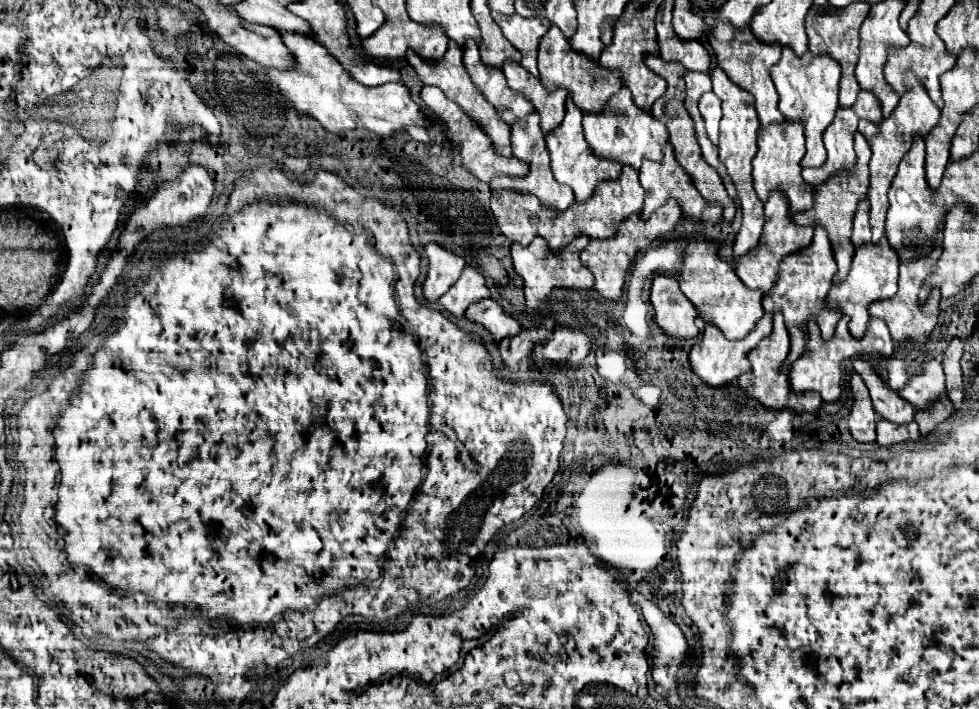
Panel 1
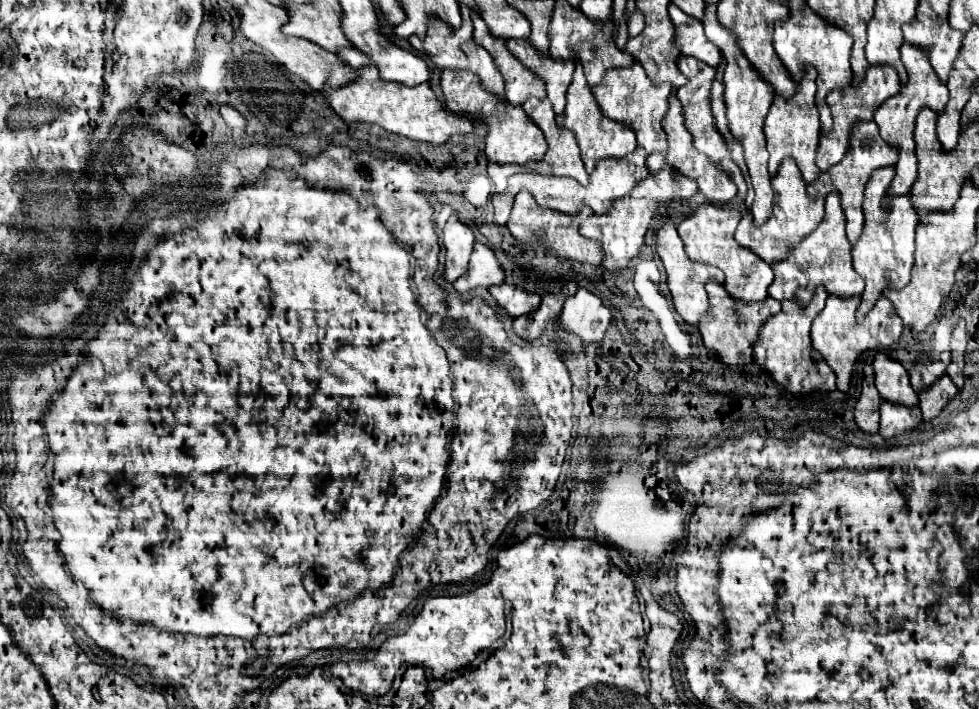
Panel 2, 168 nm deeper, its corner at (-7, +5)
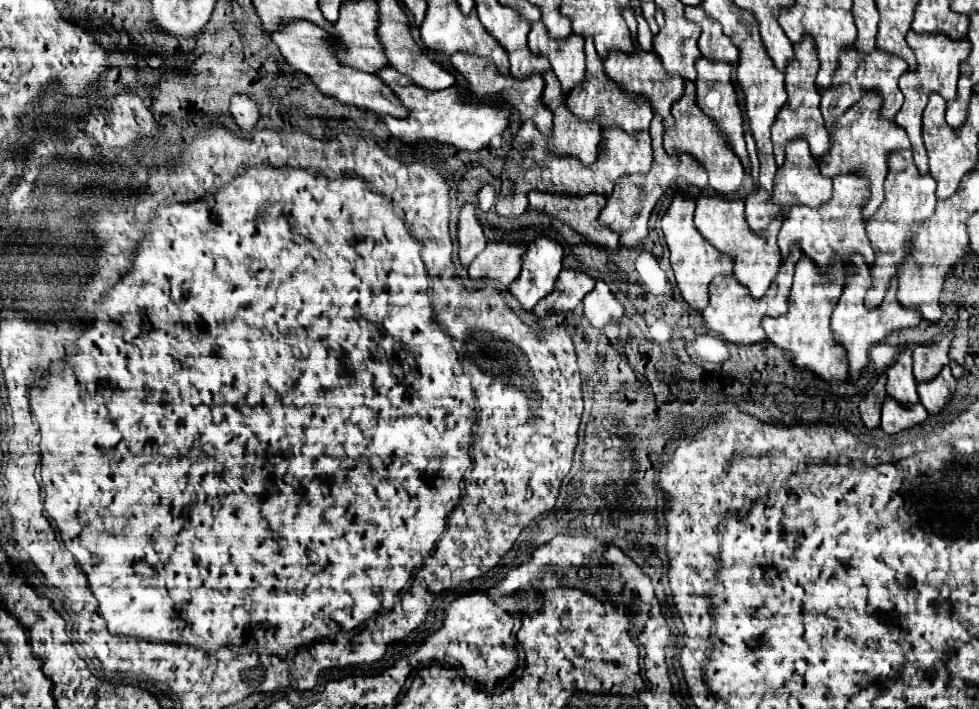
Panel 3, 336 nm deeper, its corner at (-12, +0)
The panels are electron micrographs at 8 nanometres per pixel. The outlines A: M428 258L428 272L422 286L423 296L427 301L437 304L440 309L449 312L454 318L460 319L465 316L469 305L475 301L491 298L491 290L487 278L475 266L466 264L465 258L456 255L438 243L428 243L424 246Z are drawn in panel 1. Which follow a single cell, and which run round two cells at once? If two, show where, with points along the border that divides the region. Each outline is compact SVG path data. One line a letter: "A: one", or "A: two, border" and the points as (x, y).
A: two, border (466, 264), (459, 276), (439, 297), (437, 304)

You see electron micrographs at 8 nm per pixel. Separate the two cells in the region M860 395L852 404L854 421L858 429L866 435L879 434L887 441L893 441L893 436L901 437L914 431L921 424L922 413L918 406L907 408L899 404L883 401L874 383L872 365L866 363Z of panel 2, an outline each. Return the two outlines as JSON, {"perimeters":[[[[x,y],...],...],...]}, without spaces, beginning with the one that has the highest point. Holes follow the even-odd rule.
{"perimeters":[[[[866,363],[864,367],[864,375],[860,395],[855,398],[852,404],[854,421],[858,429],[862,430],[866,435],[879,433],[880,427],[880,407],[883,401],[879,395],[879,391],[874,383],[874,371],[872,365]]],[[[884,401],[880,407],[879,435],[887,441],[893,441],[893,436],[901,437],[914,431],[921,424],[922,413],[918,406],[907,408],[899,404]]]]}

